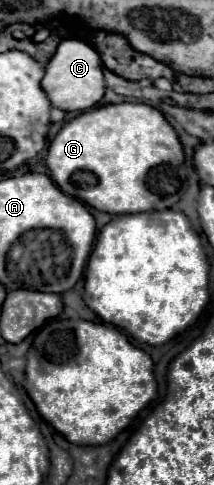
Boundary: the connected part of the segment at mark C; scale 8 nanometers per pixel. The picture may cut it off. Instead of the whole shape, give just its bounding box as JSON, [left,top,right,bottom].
[40,39,104,111]

